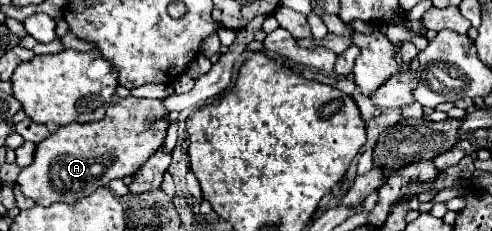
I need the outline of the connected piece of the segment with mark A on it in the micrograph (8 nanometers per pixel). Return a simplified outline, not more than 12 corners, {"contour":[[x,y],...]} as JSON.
{"contour":[[114,95],[102,121],[40,141],[16,183],[42,207],[134,175],[164,99]]}

